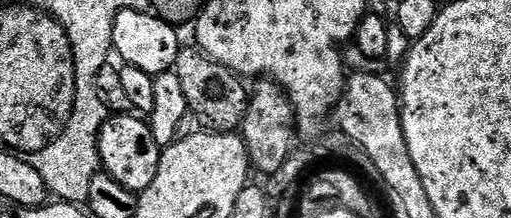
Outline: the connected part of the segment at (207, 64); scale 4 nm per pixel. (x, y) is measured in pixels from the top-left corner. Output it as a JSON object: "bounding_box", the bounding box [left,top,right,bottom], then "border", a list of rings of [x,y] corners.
{"bounding_box":[173,46,250,134],"border":[[[192,46],[181,47],[173,71],[182,83],[182,92],[186,95],[189,113],[193,119],[196,118],[201,129],[218,134],[235,133],[241,129],[247,115],[250,94],[239,75]]]}

